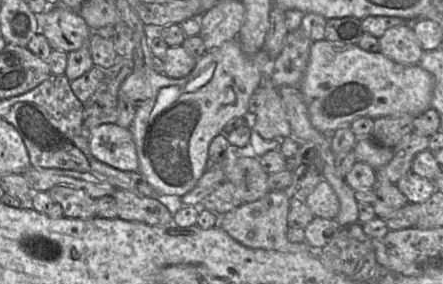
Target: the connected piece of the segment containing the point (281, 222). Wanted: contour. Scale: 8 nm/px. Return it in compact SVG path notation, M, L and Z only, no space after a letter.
M272 190L256 201L243 203L232 211L218 215L218 227L248 248L275 250L283 253L316 252L306 241L293 243L288 240L287 217L289 210L290 202L284 190Z

